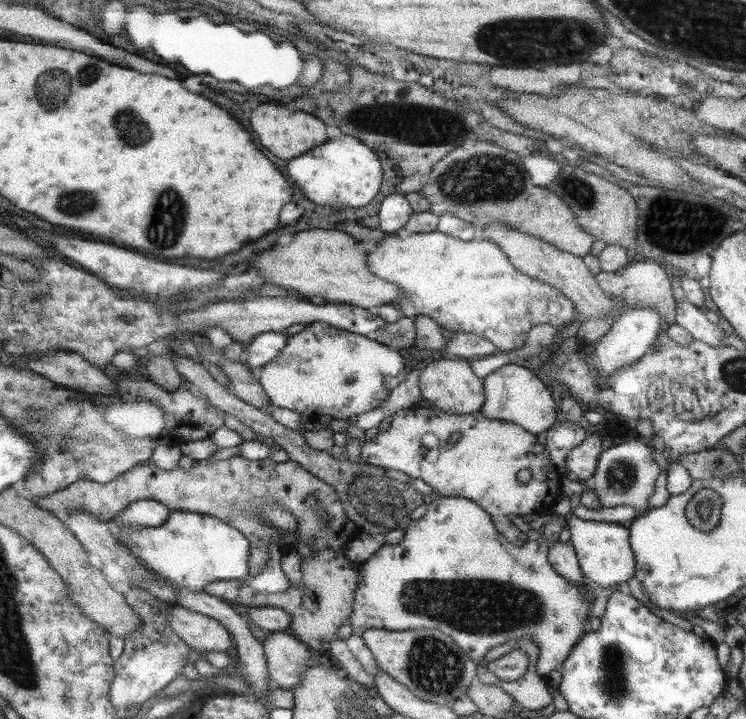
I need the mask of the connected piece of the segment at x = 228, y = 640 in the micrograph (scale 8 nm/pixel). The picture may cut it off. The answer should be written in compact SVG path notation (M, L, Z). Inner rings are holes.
M175 605L168 611L166 622L169 622L172 630L197 654L232 653L234 649L234 638L222 622L193 612L192 609Z

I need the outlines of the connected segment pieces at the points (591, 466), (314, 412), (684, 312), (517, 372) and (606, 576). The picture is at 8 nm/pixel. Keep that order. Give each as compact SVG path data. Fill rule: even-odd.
M598 433L589 434L566 456L566 464L571 477L589 483L599 464L602 454L602 439Z
M312 322L303 331L288 335L288 344L279 358L257 371L270 403L298 412L304 420L330 414L334 420L347 420L380 407L392 394L392 376L408 368L401 348L380 344L371 336L346 332L326 322Z
M682 300L677 304L676 323L686 328L693 340L701 340L712 346L728 346L728 337L719 325L716 325L700 312L691 301Z
M508 363L498 368L484 379L484 388L486 388L486 402L484 411L480 414L490 418L489 420L513 423L534 435L548 431L556 422L558 406L550 390L522 365Z
M573 514L568 516L571 544L575 548L579 565L586 580L595 588L610 588L630 580L636 572L636 557L630 546L628 528L609 522L582 520Z

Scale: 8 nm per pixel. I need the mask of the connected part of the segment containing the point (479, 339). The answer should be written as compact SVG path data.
M460 331L454 332L452 339L444 345L442 352L436 352L436 354L442 354L442 358L448 358L448 360L457 358L471 361L495 354L494 352L497 351L496 346L484 336Z

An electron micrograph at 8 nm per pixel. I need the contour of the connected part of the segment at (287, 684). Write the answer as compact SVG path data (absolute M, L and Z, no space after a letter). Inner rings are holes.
M289 632L269 633L262 642L267 656L268 674L280 689L292 691L301 684L311 654L309 649Z

